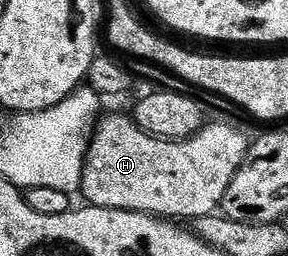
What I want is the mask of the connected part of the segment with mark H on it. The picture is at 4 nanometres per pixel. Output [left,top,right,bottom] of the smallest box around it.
[80,114,247,221]

